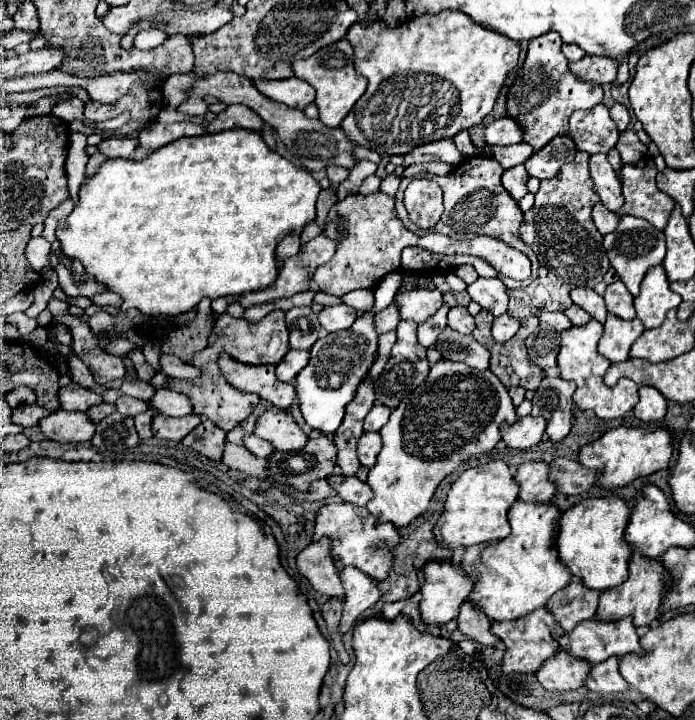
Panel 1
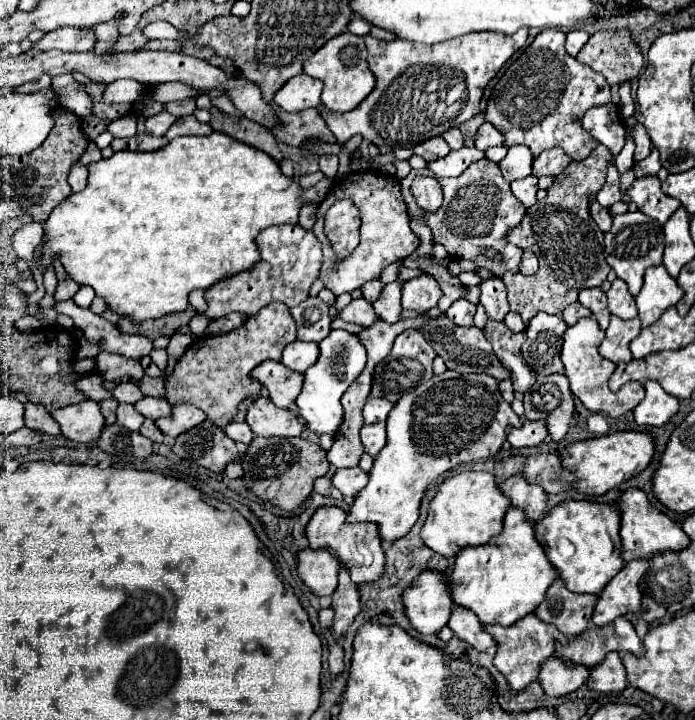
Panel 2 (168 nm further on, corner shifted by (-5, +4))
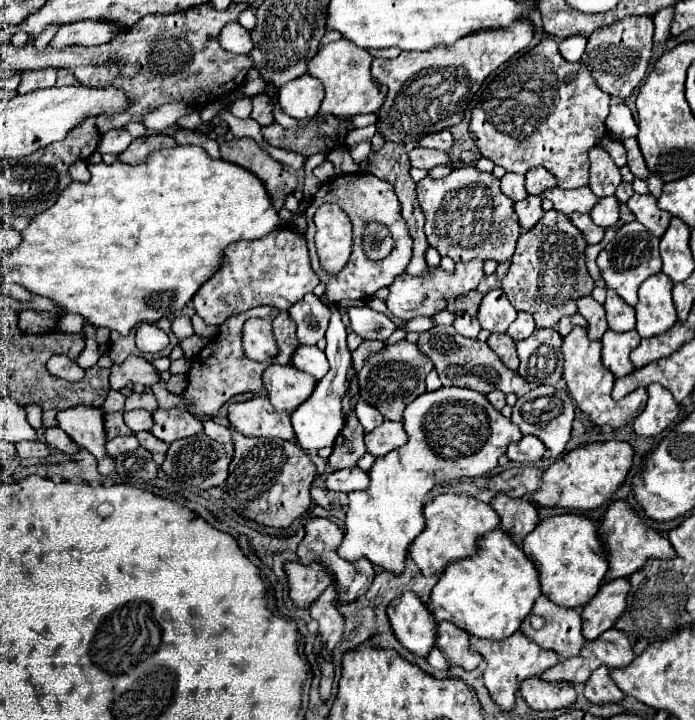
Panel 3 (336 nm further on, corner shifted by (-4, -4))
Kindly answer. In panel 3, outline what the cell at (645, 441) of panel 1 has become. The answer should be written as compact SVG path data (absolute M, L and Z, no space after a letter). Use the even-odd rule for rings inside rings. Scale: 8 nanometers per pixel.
M597 442L579 446L559 458L541 474L541 486L531 494L531 500L539 506L559 506L575 510L595 510L625 480L633 462L633 448L627 442Z

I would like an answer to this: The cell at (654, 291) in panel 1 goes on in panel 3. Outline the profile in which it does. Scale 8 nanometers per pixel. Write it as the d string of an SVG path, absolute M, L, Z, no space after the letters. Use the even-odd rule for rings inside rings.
M655 274L639 286L637 312L637 332L641 338L651 338L661 332L667 332L677 322L675 304L671 298L673 282L663 274Z

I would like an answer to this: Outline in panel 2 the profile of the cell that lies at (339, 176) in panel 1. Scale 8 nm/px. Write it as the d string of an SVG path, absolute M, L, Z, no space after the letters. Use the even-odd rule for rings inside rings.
M330 154L330 156L320 156L320 170L328 176L328 178L334 178L336 172L338 172L338 156Z

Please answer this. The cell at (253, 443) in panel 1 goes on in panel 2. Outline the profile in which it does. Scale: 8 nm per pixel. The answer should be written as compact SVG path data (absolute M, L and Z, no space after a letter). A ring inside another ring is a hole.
M232 422L232 424L228 424L226 428L224 428L224 432L228 434L228 438L232 438L234 442L244 442L244 444L248 444L248 442L252 442L252 430L250 430L250 426L244 422L244 424L240 424L240 422Z

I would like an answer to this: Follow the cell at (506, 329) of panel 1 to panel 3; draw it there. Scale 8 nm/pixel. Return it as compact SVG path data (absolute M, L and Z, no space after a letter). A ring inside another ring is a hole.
M519 312L519 314L517 314L517 320L509 326L507 334L511 336L513 342L519 342L519 340L529 338L529 336L533 334L533 330L535 330L535 320L531 318L531 314Z

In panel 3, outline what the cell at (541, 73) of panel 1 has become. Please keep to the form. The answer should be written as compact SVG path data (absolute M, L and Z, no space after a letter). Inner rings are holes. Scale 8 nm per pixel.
M543 38L533 50L507 62L483 90L479 102L471 110L469 132L483 158L489 158L507 172L525 174L533 166L547 168L555 178L559 188L581 188L589 182L589 160L587 152L607 134L605 118L609 114L609 96L597 86L589 70L581 62L567 62L559 54L557 42L553 38ZM533 120L543 120L533 130ZM561 156L561 158L559 158ZM553 160L553 162L551 162Z

